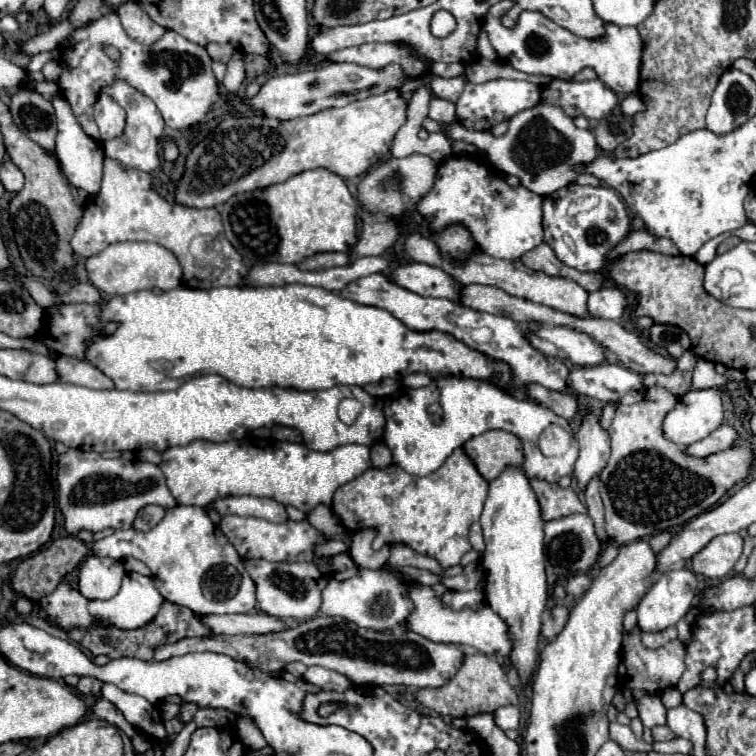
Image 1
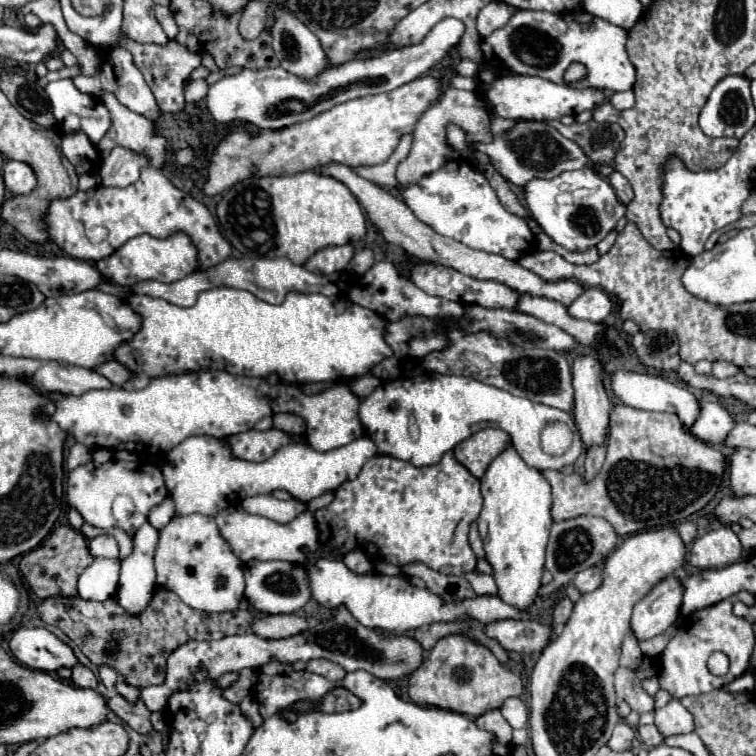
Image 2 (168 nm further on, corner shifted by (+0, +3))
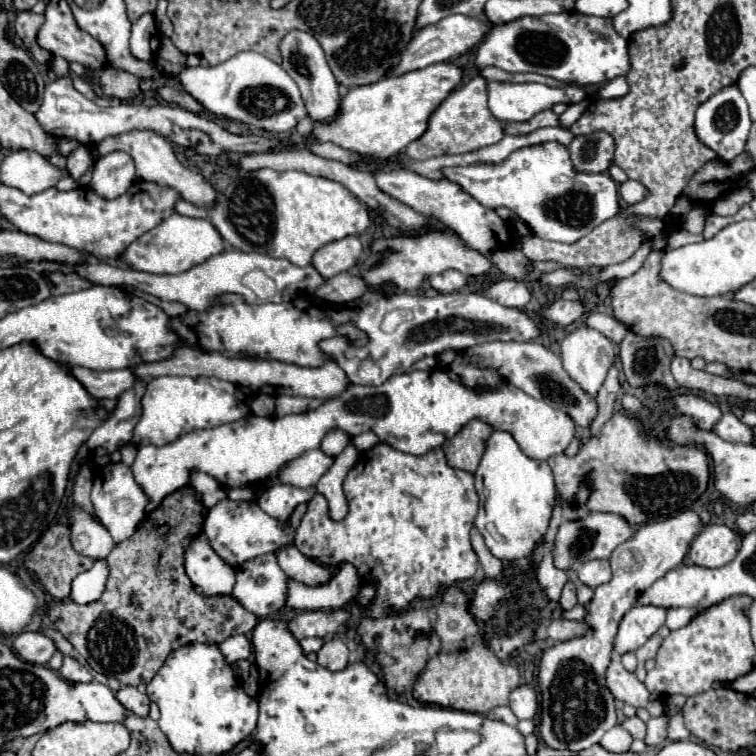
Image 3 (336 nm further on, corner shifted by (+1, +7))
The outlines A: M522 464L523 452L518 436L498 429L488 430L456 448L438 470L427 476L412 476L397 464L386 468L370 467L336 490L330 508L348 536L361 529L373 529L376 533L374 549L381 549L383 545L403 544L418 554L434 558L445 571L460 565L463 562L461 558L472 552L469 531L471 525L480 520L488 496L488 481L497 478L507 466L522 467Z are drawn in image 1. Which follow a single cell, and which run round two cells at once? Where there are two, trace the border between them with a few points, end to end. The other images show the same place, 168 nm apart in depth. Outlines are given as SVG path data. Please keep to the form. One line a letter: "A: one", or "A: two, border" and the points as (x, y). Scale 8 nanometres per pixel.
A: two, border (462, 447), (461, 450), (487, 481)

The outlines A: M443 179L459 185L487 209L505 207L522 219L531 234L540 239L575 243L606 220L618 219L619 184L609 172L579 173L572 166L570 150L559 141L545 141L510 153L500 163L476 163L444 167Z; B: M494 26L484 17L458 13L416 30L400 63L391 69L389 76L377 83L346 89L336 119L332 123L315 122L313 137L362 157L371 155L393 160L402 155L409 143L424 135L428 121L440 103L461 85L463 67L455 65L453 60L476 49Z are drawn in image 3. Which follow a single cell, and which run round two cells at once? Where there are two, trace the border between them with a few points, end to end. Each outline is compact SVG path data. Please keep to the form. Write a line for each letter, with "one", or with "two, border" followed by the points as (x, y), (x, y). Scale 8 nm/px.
A: one
B: two, border (452, 62), (433, 62), (421, 68), (389, 76)

